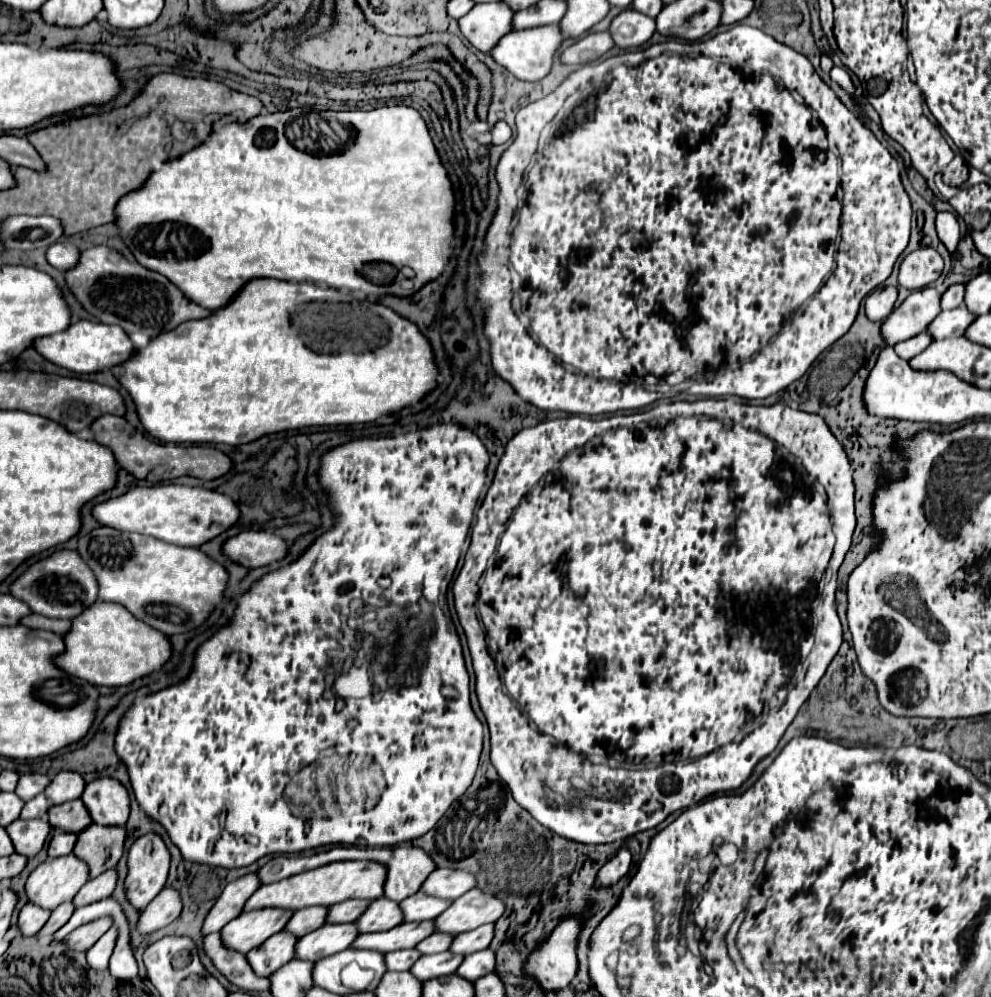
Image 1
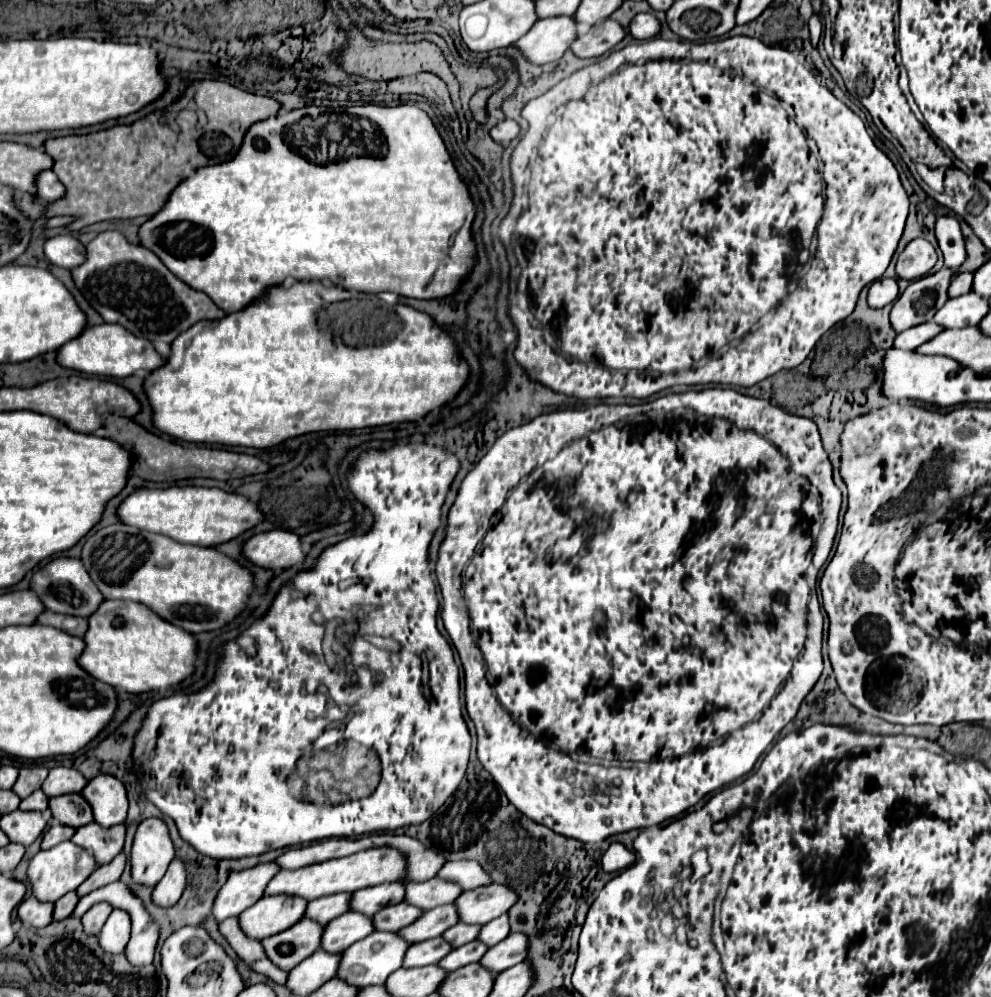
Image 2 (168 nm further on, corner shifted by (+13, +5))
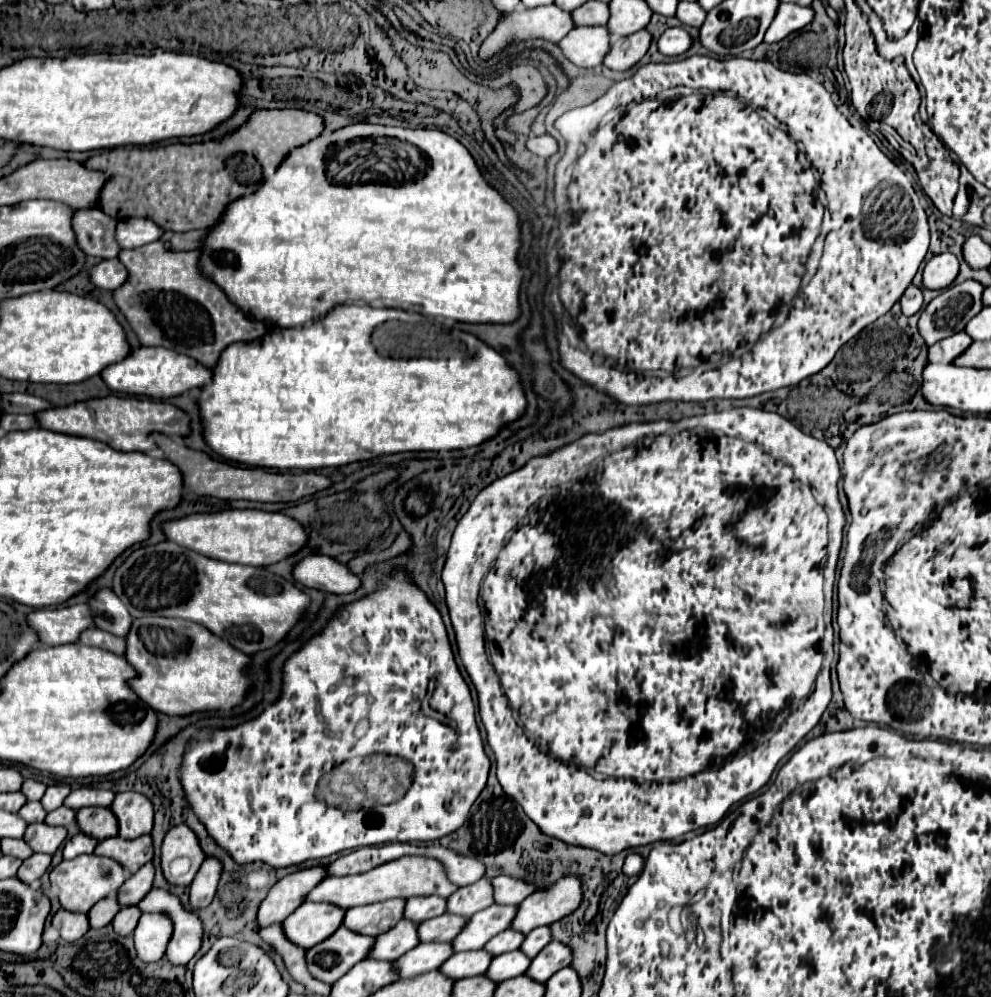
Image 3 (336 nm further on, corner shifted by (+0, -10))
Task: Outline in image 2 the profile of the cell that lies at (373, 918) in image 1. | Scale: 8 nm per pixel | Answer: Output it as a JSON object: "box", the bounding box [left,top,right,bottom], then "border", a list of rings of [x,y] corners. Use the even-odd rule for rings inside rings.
{"box":[372,904,420,932],"border":[[[390,904],[390,906],[384,906],[382,910],[378,910],[374,916],[372,916],[372,924],[374,924],[374,930],[386,930],[386,932],[396,932],[404,926],[408,926],[412,920],[416,920],[420,916],[420,908],[412,908],[410,904]]]}

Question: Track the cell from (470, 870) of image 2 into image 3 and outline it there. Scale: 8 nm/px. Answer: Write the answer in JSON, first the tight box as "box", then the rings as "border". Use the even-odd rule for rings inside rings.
{"box":[491,875,535,905],"border":[[[507,875],[495,877],[491,879],[491,883],[495,889],[495,903],[505,903],[505,905],[513,905],[513,903],[519,905],[525,897],[529,897],[535,891],[535,885]]]}

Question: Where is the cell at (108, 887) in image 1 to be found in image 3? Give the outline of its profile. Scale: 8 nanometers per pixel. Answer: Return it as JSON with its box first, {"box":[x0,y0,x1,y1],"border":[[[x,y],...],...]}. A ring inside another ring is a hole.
{"box":[119,863,155,907],"border":[[[147,863],[135,875],[131,875],[119,891],[121,907],[131,907],[133,903],[139,903],[153,889],[153,879],[155,879],[153,863]]]}

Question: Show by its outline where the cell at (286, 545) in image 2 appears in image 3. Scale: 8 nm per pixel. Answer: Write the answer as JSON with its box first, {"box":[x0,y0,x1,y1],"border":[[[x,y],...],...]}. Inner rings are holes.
{"box":[293,555,361,595],"border":[[[309,555],[305,557],[293,571],[293,577],[311,589],[347,595],[355,593],[361,585],[361,579],[349,571],[347,565],[325,557],[325,555]]]}

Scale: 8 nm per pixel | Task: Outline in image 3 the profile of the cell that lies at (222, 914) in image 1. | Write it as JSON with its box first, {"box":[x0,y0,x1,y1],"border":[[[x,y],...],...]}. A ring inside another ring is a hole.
{"box":[257,865,327,927],"border":[[[315,865],[283,877],[261,903],[257,915],[259,925],[267,927],[269,923],[279,923],[281,919],[287,919],[287,915],[291,915],[305,901],[309,891],[315,889],[325,877],[327,877],[325,865]]]}

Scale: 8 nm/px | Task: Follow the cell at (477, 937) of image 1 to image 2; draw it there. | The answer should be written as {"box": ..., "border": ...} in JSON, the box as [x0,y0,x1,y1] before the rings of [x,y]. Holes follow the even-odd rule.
{"box":[476,914,510,946],"border":[[[504,914],[504,916],[500,916],[496,920],[490,920],[484,926],[480,926],[480,932],[478,932],[476,940],[492,946],[492,944],[498,944],[500,940],[504,940],[504,936],[508,936],[508,932],[510,932],[510,926],[508,926],[508,918]]]}

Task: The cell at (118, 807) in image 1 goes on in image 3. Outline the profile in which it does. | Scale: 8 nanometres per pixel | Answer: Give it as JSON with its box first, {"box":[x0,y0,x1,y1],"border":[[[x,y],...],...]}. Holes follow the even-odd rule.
{"box":[111,793,153,839],"border":[[[117,793],[111,811],[119,819],[119,837],[137,839],[153,829],[153,803],[141,793]]]}

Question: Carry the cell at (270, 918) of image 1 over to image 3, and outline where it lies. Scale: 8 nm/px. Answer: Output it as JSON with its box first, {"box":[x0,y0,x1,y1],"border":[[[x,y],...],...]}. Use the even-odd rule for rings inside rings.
{"box":[285,901,345,949],"border":[[[305,901],[293,915],[285,919],[285,935],[299,947],[311,949],[331,937],[343,923],[345,909],[331,903]]]}

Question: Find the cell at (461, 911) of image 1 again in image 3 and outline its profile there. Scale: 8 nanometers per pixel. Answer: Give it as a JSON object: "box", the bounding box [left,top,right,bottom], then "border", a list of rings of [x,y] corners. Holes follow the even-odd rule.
{"box":[513,875,583,933],"border":[[[565,875],[551,887],[543,891],[535,891],[529,895],[517,911],[517,919],[513,919],[515,931],[529,933],[535,927],[551,925],[567,915],[571,915],[583,901],[583,883],[579,875]]]}

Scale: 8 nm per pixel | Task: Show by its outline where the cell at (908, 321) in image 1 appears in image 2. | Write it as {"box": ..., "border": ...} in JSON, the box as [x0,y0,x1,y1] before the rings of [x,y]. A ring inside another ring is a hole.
{"box":[890,268,952,334],"border":[[[942,268],[936,274],[928,274],[910,282],[910,286],[898,296],[890,310],[890,324],[900,334],[916,324],[932,320],[938,308],[948,300],[948,284],[952,280],[952,270]]]}

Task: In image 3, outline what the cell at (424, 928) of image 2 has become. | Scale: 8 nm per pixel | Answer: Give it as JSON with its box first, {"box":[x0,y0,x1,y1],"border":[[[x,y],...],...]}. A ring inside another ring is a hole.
{"box":[453,905,519,951],"border":[[[491,905],[485,911],[473,915],[469,919],[469,927],[465,927],[465,931],[461,931],[461,935],[457,935],[457,939],[453,941],[453,949],[455,951],[483,949],[491,937],[511,927],[517,909],[519,905]]]}

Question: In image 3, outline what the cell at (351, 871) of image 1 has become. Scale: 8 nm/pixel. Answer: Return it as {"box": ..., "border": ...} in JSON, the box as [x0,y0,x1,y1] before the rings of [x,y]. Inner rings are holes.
{"box":[307,855,459,909],"border":[[[409,855],[409,857],[399,857],[397,861],[383,863],[381,867],[375,867],[373,871],[351,875],[351,877],[327,877],[321,881],[309,895],[307,901],[325,901],[339,905],[343,909],[351,909],[357,905],[369,905],[393,897],[417,897],[417,895],[441,895],[449,897],[457,891],[459,887],[447,879],[445,867],[431,857],[423,855]]]}

